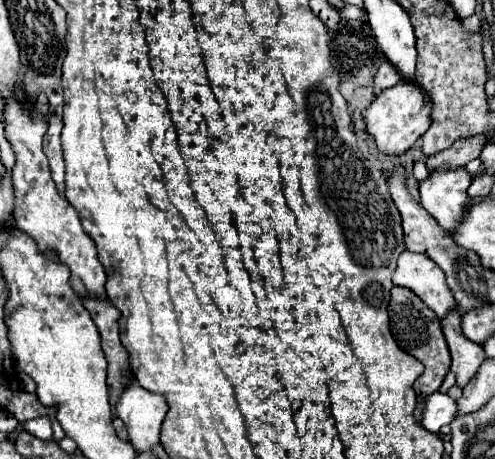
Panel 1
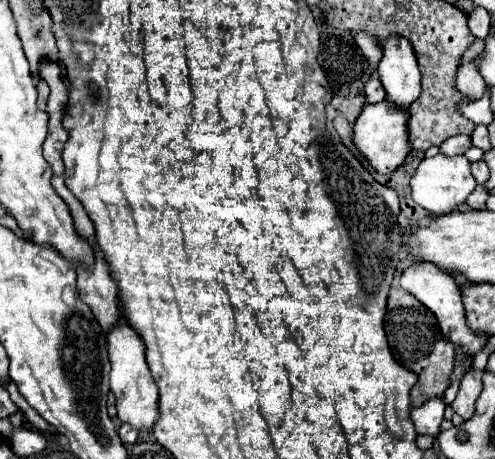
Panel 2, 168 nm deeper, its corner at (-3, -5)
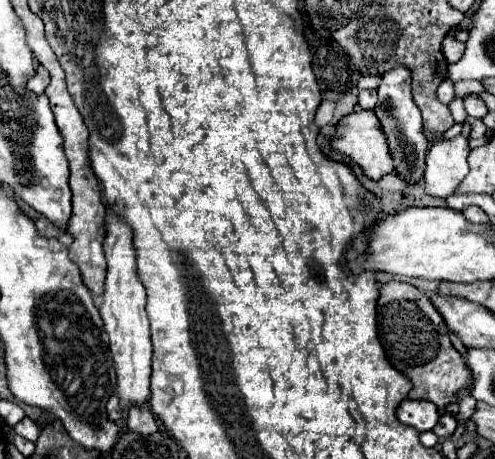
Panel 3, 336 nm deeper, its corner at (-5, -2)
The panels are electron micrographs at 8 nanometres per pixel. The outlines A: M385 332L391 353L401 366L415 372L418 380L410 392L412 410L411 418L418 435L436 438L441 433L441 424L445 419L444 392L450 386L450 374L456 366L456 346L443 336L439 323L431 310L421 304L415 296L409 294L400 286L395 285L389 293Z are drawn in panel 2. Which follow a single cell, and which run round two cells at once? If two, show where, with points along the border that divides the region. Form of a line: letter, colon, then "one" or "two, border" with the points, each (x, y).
A: two, border (441, 398), (431, 397), (420, 405), (412, 407)

